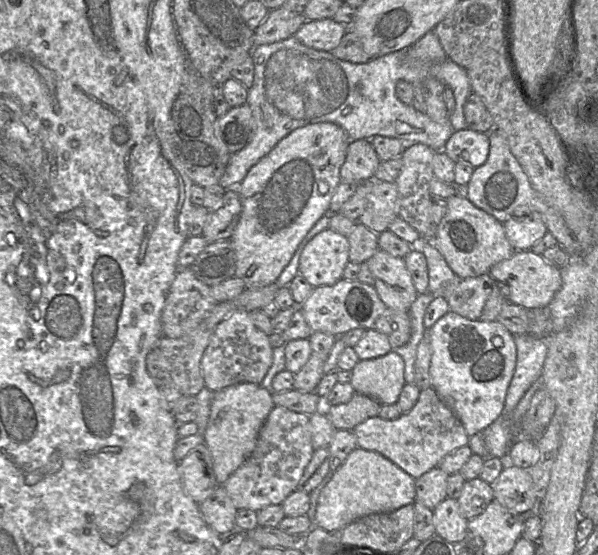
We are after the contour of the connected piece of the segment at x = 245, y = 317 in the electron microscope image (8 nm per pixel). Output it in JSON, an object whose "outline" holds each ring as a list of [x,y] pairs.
{"outline":[[[236,311],[221,321],[210,337],[201,359],[201,370],[207,389],[217,392],[240,384],[261,384],[273,362],[273,348],[269,336],[251,320],[251,312]]]}

